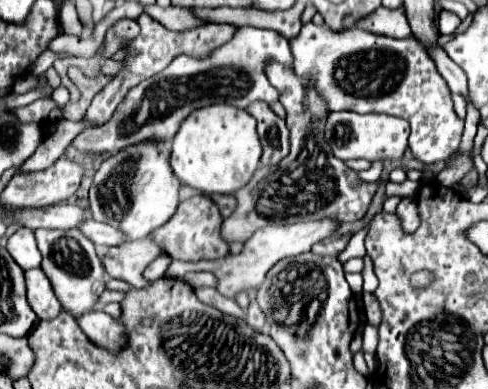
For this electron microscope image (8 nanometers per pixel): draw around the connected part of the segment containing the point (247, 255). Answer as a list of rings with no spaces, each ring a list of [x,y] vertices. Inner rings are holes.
[[[331,220],[299,222],[299,224],[289,224],[289,226],[267,226],[267,228],[261,228],[259,232],[255,232],[245,242],[243,250],[237,256],[225,256],[225,258],[219,258],[219,260],[203,260],[203,262],[175,262],[175,264],[181,264],[181,270],[185,270],[181,274],[201,272],[201,270],[213,272],[219,278],[217,290],[223,296],[233,298],[241,290],[247,292],[247,290],[257,288],[265,280],[265,274],[279,260],[289,258],[289,256],[297,256],[297,254],[303,254],[303,252],[309,252],[315,242],[321,242],[323,238],[327,238],[335,228],[337,228],[337,222],[331,222]]]

